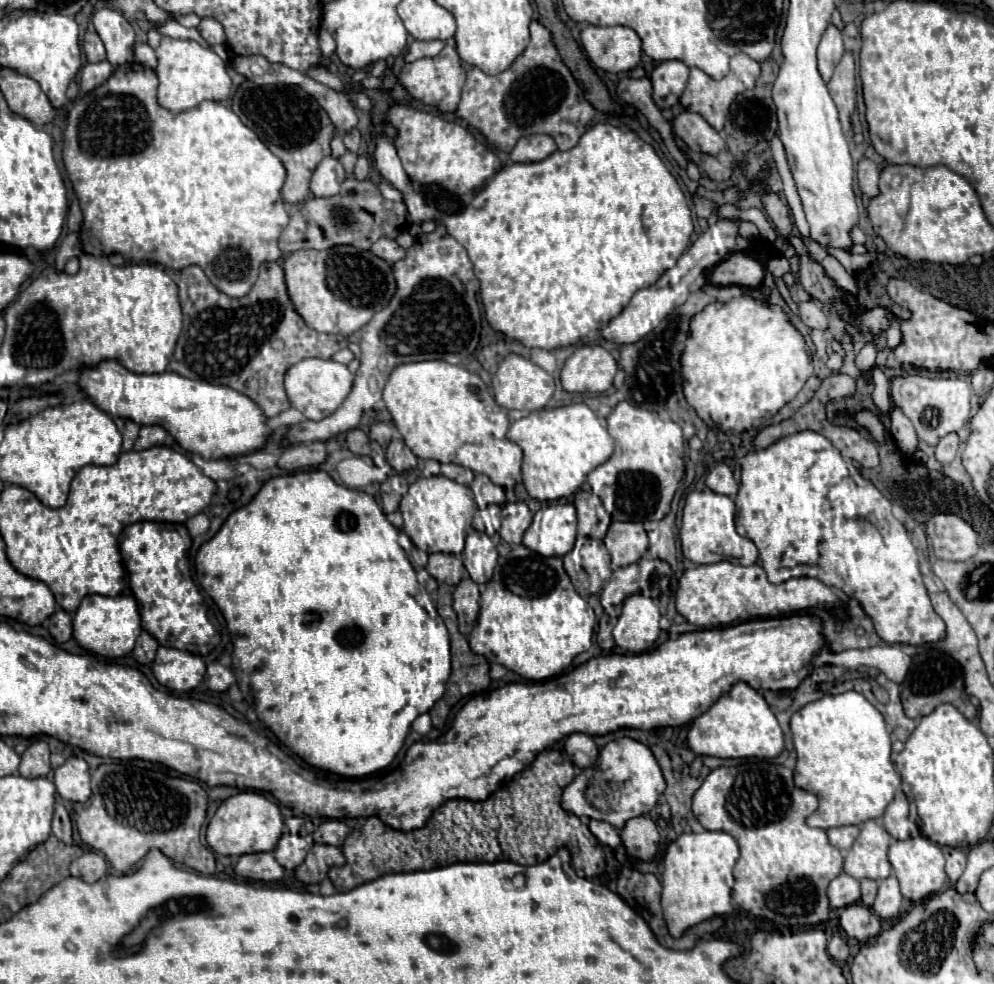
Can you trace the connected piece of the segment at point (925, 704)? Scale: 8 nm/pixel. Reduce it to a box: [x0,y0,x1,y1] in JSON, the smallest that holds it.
[900,647,976,721]

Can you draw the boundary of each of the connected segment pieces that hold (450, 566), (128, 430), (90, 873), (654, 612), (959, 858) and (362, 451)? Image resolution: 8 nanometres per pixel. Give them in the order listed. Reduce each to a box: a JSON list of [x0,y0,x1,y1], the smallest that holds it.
[[426,553,464,585],[114,417,140,451],[76,851,106,883],[612,595,660,653],[944,847,966,885],[346,429,370,455]]

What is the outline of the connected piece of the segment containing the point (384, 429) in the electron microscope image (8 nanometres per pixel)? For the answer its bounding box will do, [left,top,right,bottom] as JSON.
[370,423,392,449]

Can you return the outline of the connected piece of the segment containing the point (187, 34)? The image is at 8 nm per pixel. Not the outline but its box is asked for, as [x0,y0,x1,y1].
[158,21,210,47]

